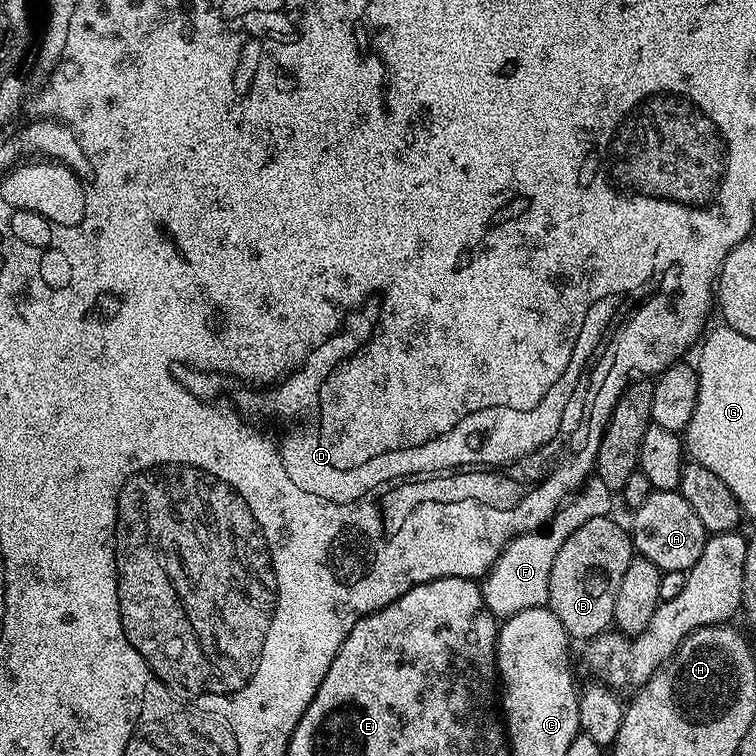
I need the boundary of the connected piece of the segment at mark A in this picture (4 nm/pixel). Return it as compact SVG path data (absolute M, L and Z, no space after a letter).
M653 490L650 498L642 502L631 513L630 535L632 547L643 559L654 562L661 573L686 572L702 558L702 550L708 541L709 532L702 526L698 514L694 514L690 502L682 498L679 490L674 492L658 492Z

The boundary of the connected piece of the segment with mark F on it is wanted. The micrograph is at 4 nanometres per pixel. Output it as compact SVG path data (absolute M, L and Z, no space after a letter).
M589 479L571 499L560 504L552 519L543 528L511 537L492 569L479 581L482 598L490 614L495 616L497 621L503 622L522 610L545 607L550 594L550 570L554 566L554 558L562 547L562 542L566 542L566 538L570 538L570 534L574 534L574 530L578 530L582 522L609 515L613 511L612 500L614 493L610 486L606 486L606 482Z

